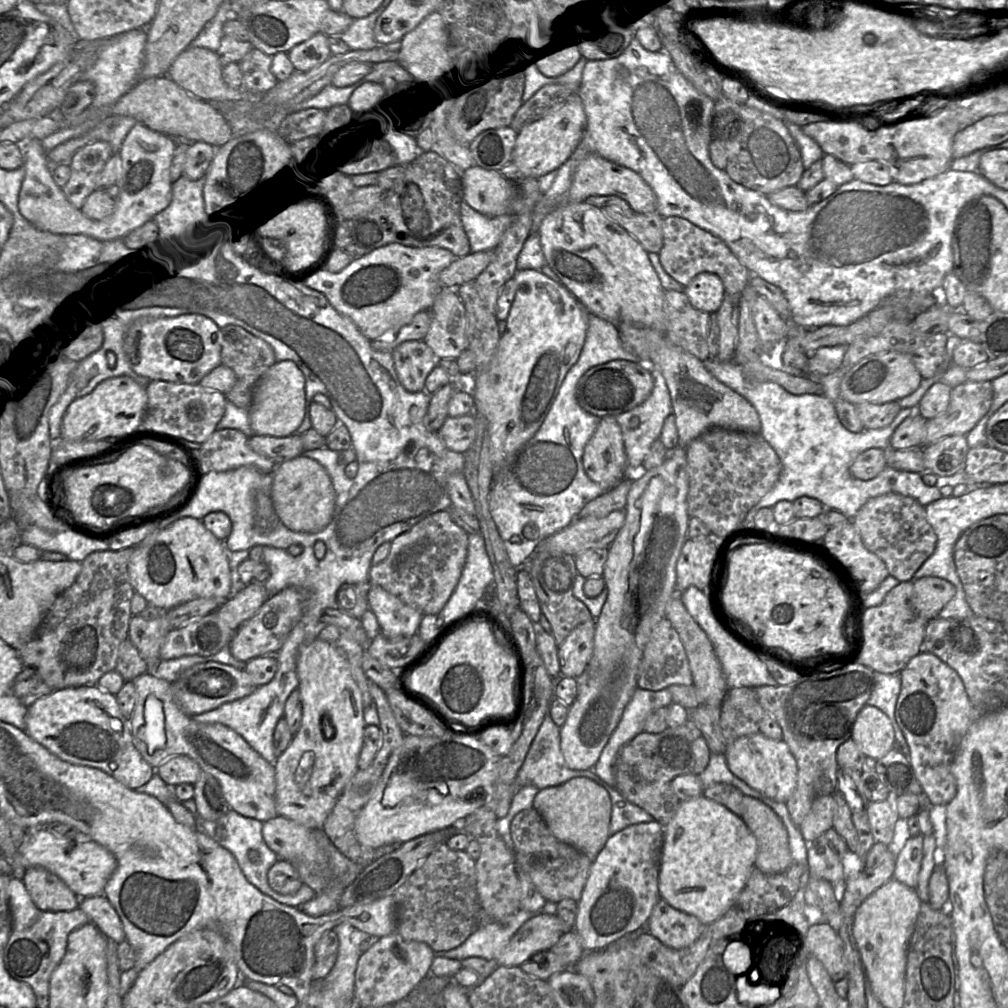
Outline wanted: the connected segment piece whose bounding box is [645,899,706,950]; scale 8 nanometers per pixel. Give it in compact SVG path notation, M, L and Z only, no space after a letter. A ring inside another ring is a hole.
M659 899L652 909L645 930L665 946L679 950L693 944L705 926L695 916L679 911Z

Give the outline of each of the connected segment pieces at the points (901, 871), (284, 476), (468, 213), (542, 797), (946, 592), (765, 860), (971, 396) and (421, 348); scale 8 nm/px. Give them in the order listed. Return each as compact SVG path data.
M905 836L897 845L897 855L893 878L915 889L924 857L924 836Z
M303 454L275 467L270 495L280 521L294 532L323 530L330 523L335 509L336 493L329 474L321 464Z
M465 200L461 202L461 222L468 236L471 252L494 249L515 215L487 216L473 209Z
M575 777L558 786L540 789L533 806L549 830L560 841L570 844L594 861L609 838L611 799L607 790L586 777Z
M922 577L913 582L912 606L920 617L929 622L939 616L955 593L955 586L943 578Z
M744 795L742 820L756 837L758 853L755 866L764 874L785 872L793 863L787 829L772 808Z
M966 381L951 389L945 412L926 422L925 445L952 435L966 435L990 410L993 401L991 381Z
M409 340L391 354L400 384L411 393L423 391L426 378L438 363L433 350L422 340Z

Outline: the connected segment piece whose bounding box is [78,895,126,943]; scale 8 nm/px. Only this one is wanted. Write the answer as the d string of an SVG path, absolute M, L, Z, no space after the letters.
M98 895L83 898L80 900L78 908L84 911L90 922L93 923L107 939L115 941L116 943L121 943L126 940L121 919L105 896Z

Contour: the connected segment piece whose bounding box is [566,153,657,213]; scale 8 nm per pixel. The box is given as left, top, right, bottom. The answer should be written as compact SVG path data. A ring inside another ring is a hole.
M596 153L584 158L577 166L571 186L567 192L566 203L582 202L592 195L614 195L624 199L637 213L656 212L657 200L651 187L635 171L611 162Z

